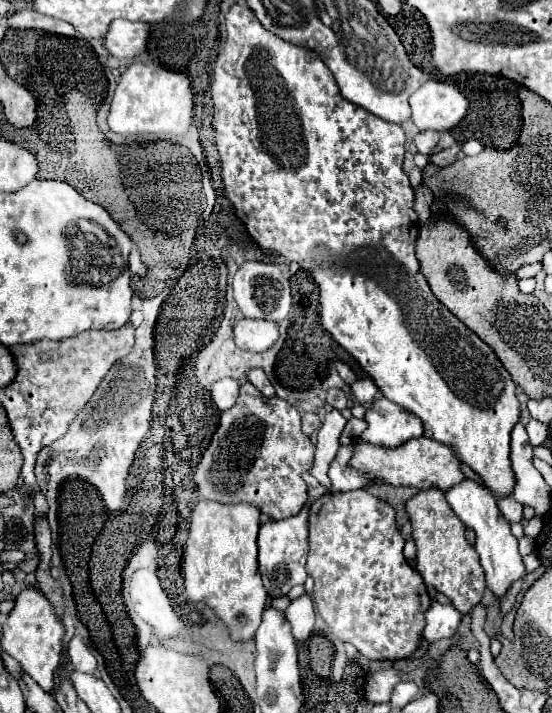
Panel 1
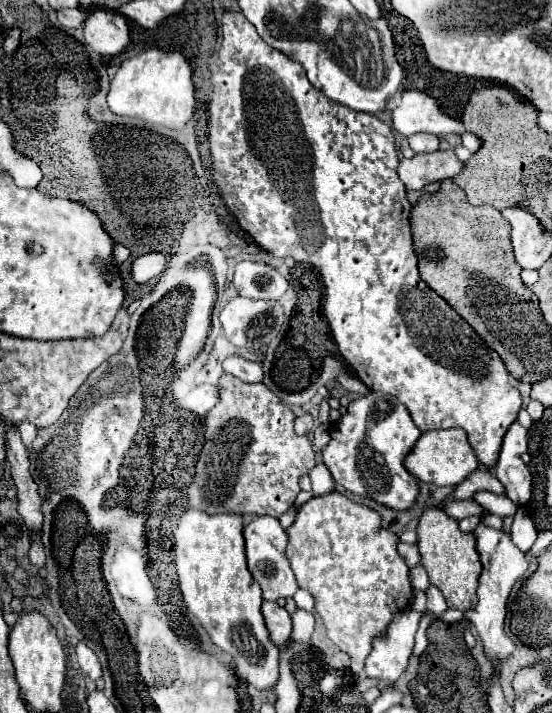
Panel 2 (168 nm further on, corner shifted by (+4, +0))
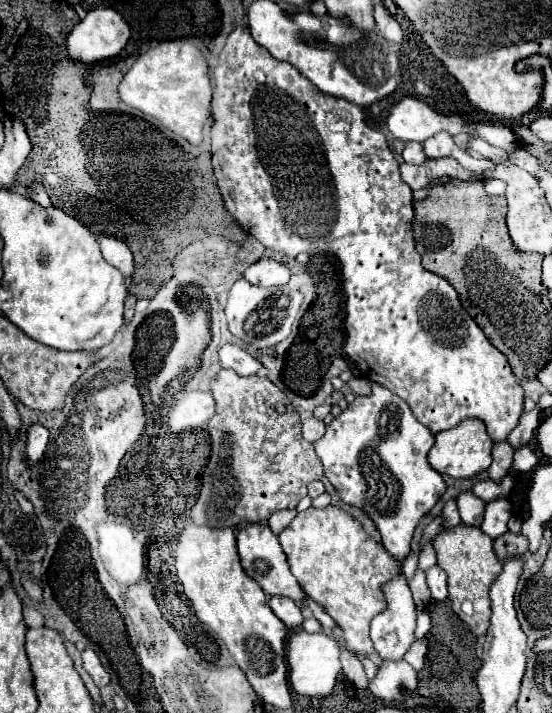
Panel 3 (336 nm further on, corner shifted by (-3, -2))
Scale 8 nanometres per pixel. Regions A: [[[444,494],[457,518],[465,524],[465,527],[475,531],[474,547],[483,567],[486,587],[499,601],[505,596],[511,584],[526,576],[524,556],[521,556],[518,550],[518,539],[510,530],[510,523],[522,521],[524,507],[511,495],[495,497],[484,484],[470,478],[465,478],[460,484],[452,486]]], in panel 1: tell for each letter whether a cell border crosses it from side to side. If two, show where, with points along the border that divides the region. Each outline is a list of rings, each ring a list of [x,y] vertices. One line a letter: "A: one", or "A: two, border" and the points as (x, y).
A: two, border (496, 497), (495, 502), (498, 510), (510, 522)

